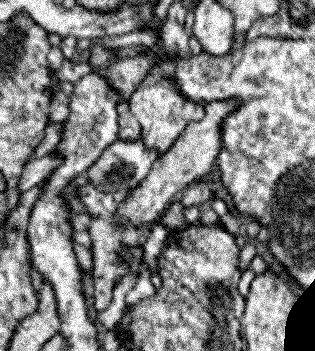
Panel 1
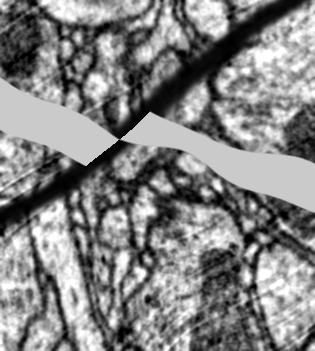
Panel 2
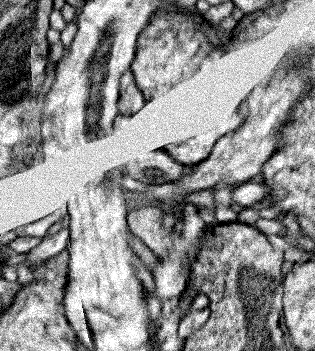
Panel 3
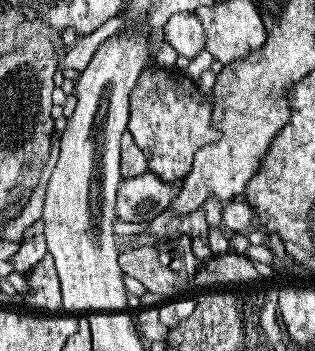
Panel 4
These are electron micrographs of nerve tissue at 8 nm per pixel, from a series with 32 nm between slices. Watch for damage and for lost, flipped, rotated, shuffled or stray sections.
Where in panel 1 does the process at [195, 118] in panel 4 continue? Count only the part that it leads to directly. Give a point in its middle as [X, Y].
[163, 116]

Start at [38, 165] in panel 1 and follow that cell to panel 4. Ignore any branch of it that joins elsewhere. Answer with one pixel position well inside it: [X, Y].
[32, 252]

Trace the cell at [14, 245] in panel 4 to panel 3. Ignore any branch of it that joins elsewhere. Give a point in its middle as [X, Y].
[22, 245]

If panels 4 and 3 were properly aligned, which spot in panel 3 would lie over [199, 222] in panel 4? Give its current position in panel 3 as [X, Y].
[208, 196]

